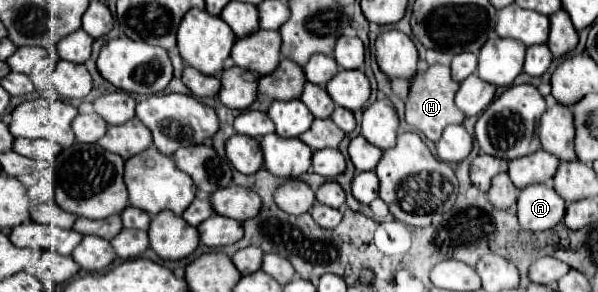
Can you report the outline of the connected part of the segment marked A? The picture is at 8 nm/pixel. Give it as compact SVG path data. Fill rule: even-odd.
M528 185L518 197L518 221L522 229L552 229L566 211L564 199L548 185Z

